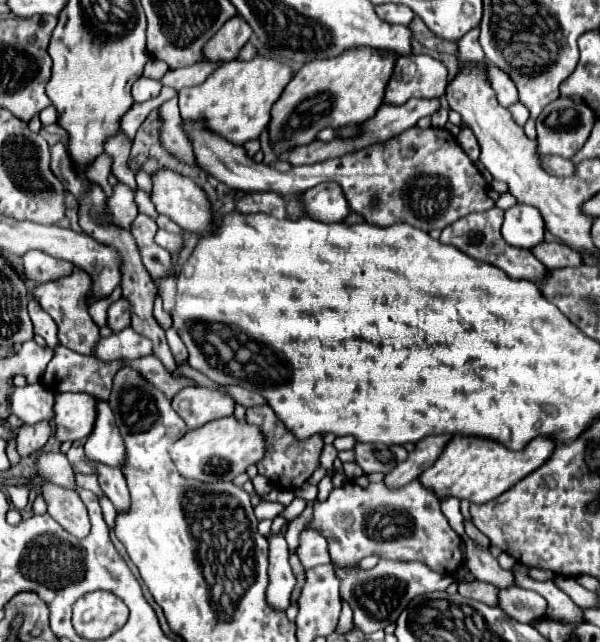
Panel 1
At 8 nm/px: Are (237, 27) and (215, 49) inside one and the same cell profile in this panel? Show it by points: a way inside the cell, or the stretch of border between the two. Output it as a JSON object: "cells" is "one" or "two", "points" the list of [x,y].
{"cells":"one","points":[[228,37]]}

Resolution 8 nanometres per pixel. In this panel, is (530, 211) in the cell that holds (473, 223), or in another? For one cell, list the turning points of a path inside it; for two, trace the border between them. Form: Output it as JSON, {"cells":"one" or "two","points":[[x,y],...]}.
{"cells":"two","points":[[505,211],[504,221],[501,227],[501,233],[504,237],[504,240],[508,244],[510,244],[510,246],[531,250]]}

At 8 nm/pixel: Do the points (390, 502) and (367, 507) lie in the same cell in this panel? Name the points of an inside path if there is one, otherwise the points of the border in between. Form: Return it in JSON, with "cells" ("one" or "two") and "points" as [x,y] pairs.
{"cells":"one","points":[[379,500]]}

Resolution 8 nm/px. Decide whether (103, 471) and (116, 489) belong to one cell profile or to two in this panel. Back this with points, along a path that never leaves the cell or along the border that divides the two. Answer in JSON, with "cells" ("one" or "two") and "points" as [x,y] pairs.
{"cells":"one","points":[[111,484]]}

